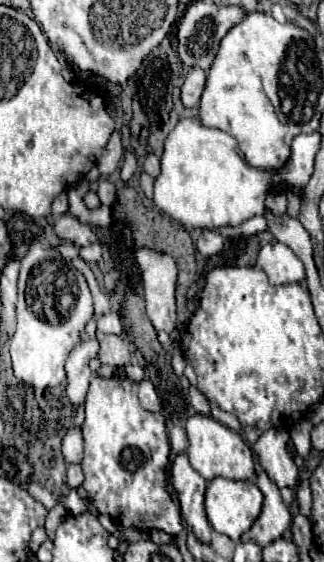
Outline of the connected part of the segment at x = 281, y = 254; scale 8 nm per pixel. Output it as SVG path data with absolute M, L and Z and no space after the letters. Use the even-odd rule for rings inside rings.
M280 242L260 248L258 266L268 274L270 284L290 284L304 280L304 266L300 258Z

